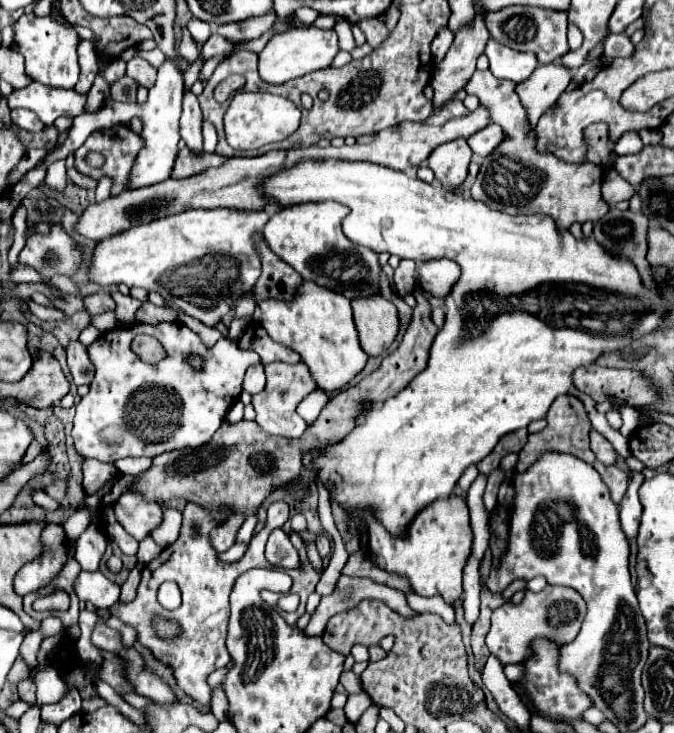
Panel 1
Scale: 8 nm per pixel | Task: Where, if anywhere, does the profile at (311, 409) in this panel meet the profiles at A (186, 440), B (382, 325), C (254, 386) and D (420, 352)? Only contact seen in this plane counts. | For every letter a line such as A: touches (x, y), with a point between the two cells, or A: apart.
A: apart
B: apart
C: apart
D: touches (320, 411)

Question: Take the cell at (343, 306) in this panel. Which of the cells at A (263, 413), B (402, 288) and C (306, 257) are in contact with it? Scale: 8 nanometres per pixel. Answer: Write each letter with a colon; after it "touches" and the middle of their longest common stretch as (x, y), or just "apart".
A: touches (310, 373)
B: apart
C: touches (329, 288)

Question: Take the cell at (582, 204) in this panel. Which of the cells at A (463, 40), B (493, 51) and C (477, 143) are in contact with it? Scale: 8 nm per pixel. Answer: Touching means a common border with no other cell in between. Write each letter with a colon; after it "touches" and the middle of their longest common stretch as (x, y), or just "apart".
A: touches (470, 78)
B: touches (501, 78)
C: touches (499, 141)

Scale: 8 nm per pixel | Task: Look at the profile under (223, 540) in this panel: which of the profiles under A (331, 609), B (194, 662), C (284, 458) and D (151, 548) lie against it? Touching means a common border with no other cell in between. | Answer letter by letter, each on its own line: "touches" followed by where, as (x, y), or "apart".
A: apart
B: touches (211, 540)
C: touches (240, 512)
D: apart

